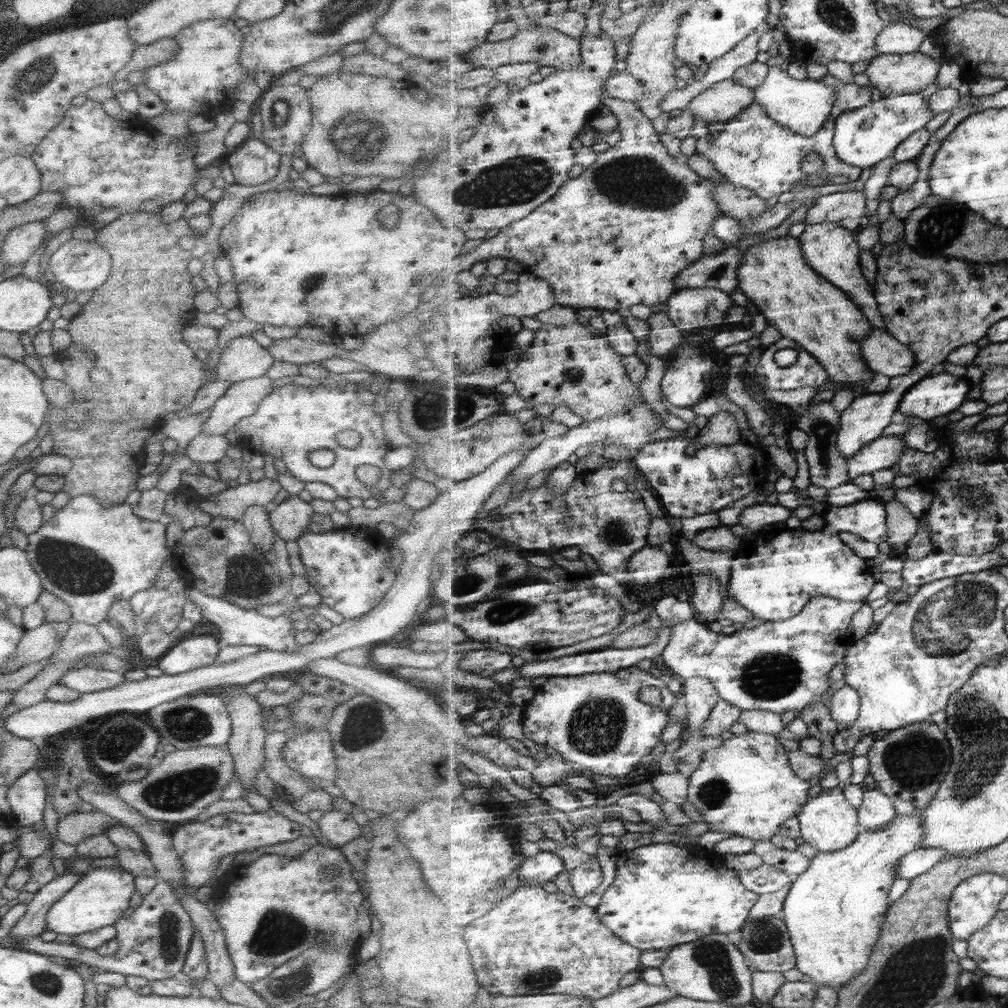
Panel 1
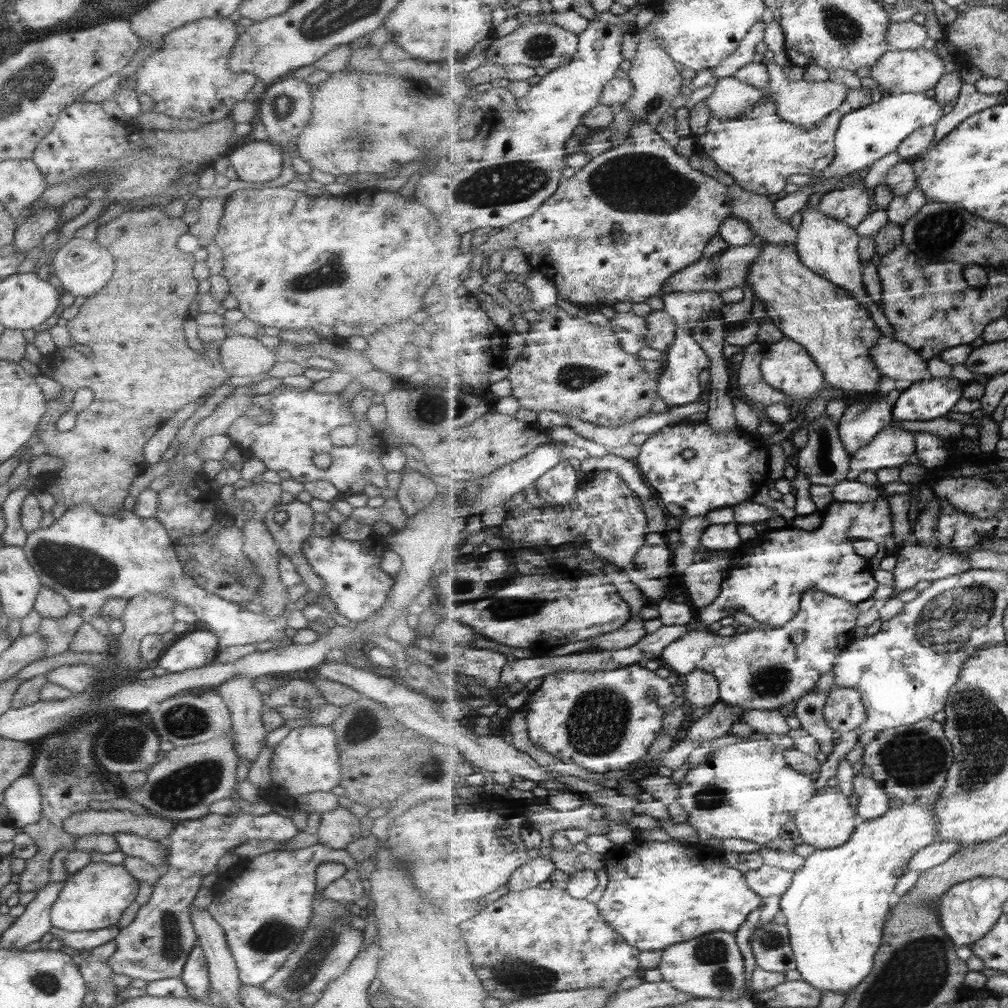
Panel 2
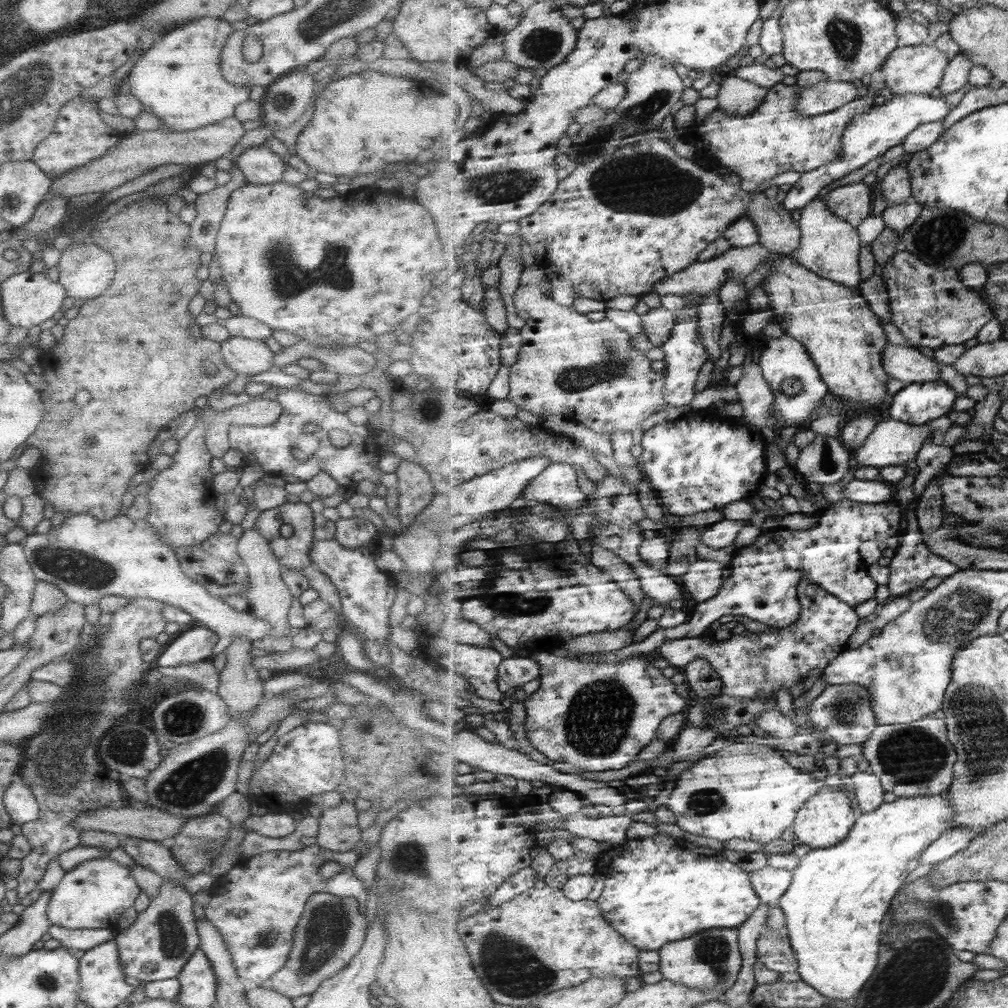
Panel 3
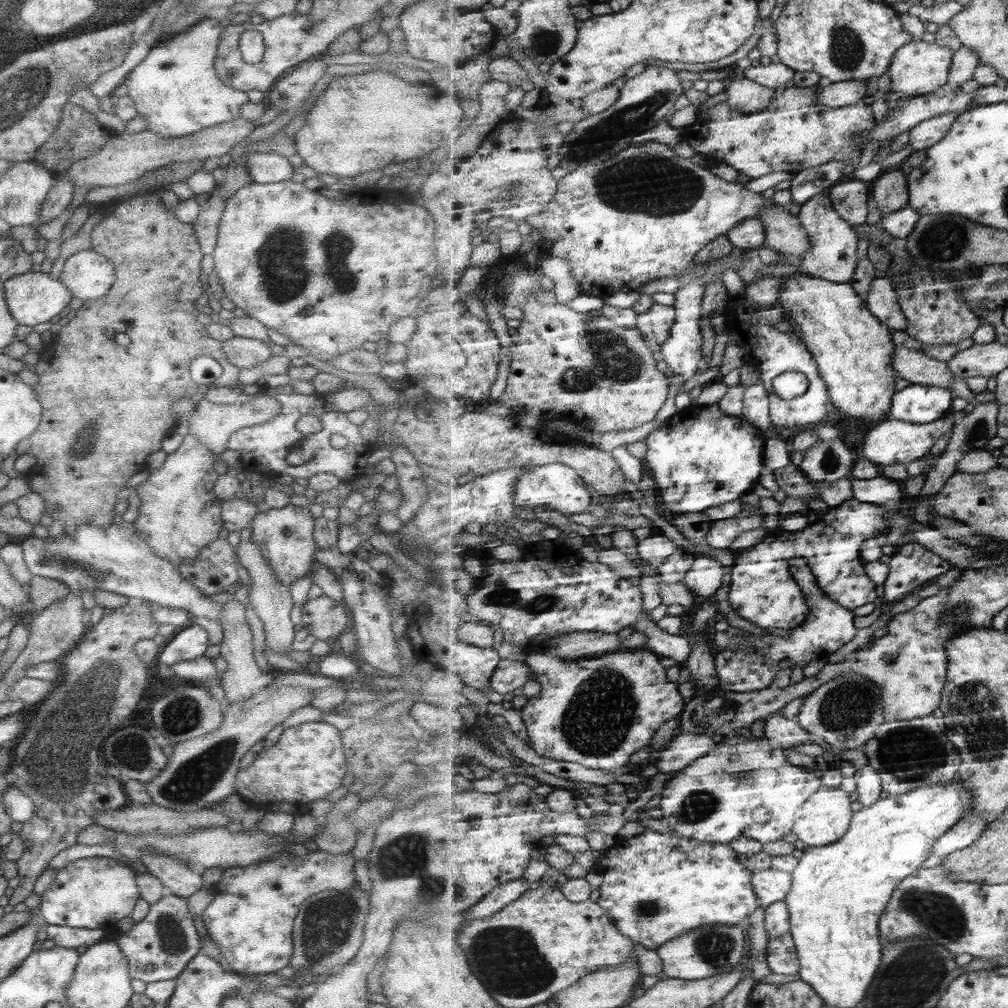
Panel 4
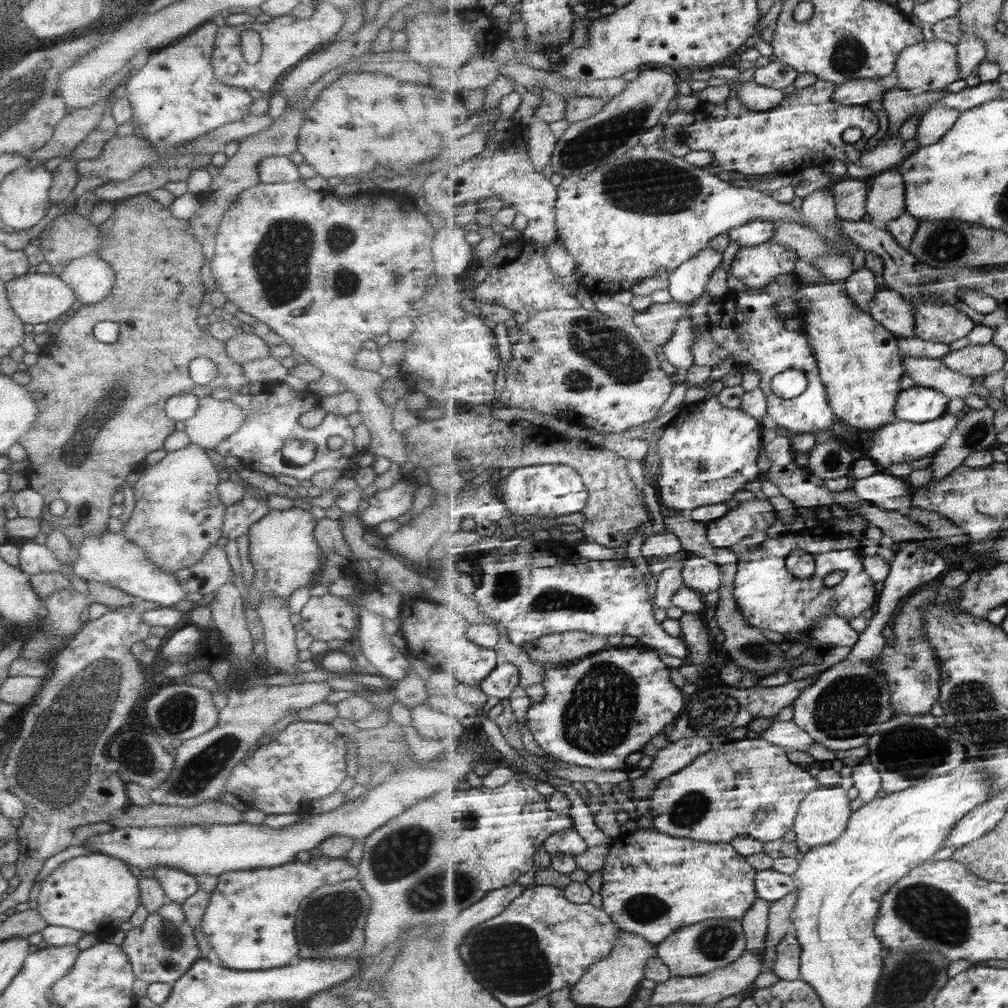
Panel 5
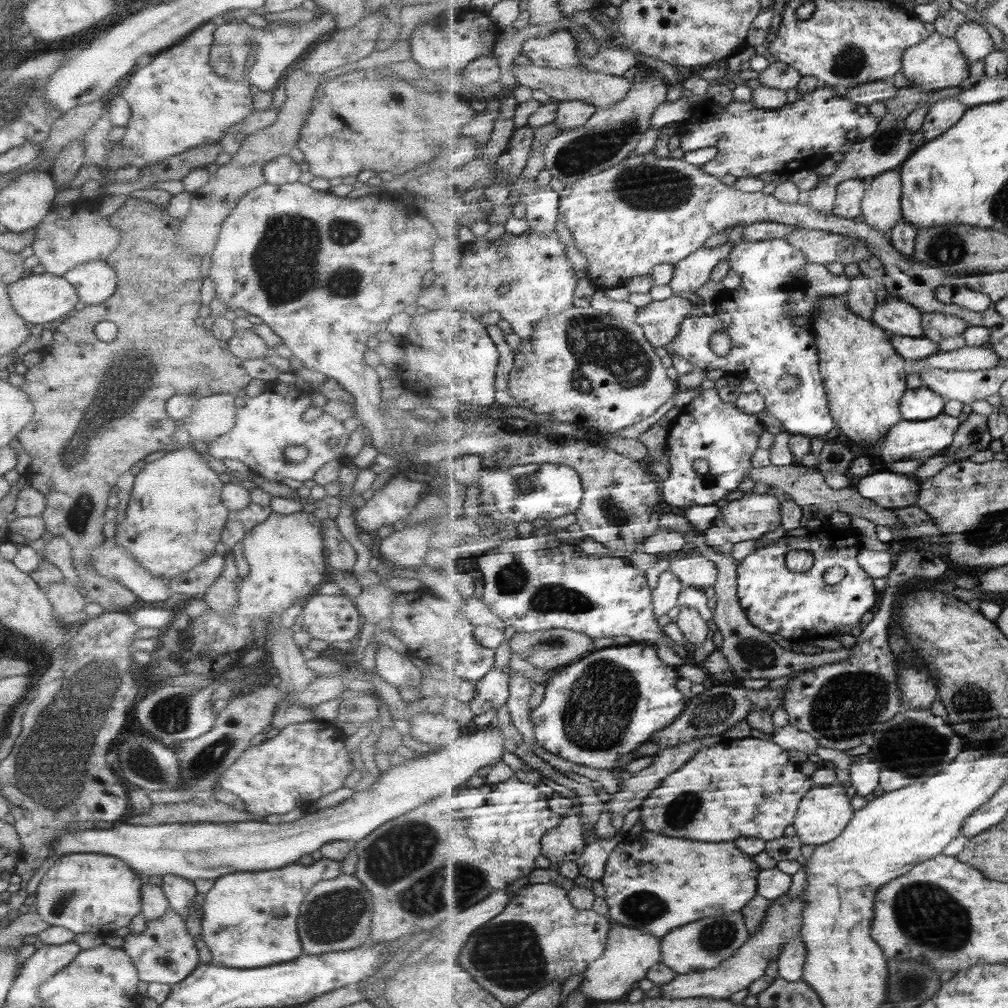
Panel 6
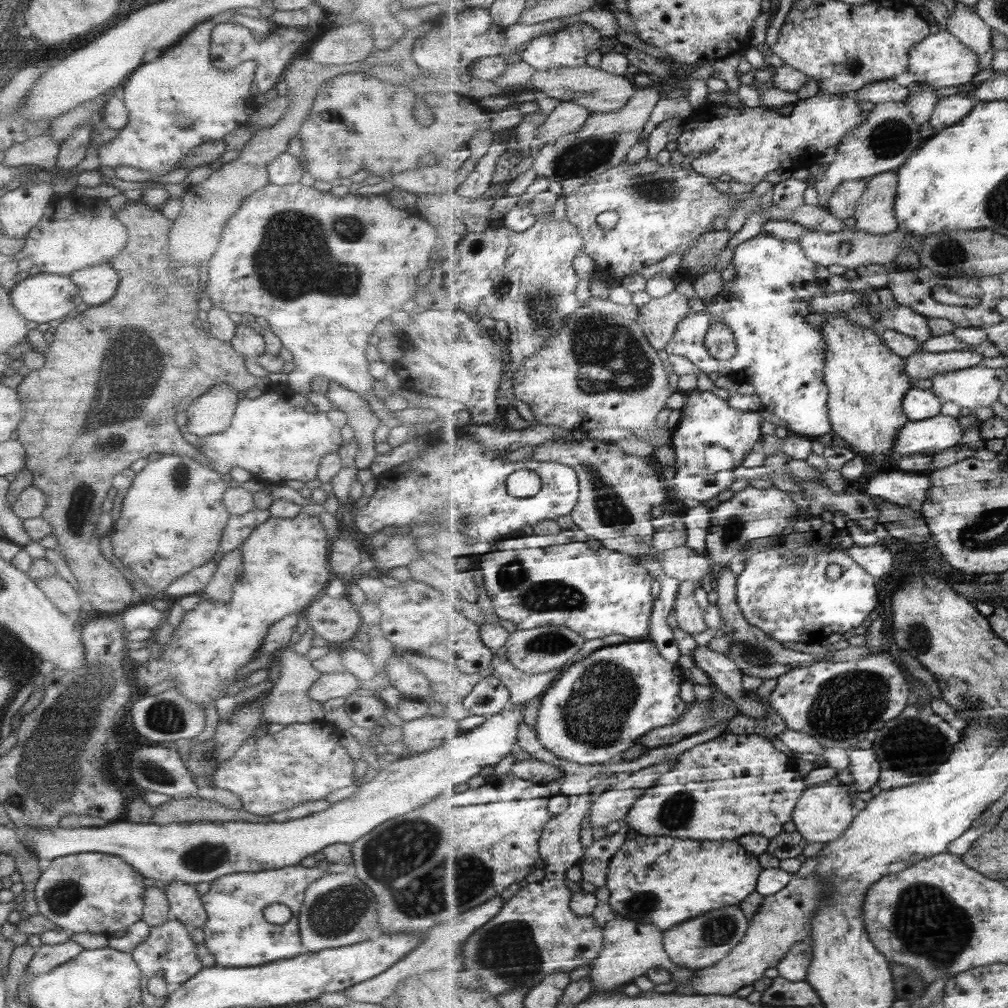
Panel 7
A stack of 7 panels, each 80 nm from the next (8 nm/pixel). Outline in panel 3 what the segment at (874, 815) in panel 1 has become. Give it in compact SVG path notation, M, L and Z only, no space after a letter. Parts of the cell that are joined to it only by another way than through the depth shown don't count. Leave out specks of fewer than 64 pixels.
M870 770L857 771L851 778L855 786L855 799L859 804L859 813L873 812L885 802L883 794L886 790L882 787L882 780Z

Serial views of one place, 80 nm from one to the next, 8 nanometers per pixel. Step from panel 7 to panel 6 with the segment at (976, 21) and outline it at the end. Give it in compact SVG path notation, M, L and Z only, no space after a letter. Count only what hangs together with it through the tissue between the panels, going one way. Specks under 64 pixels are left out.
M965 20L955 33L961 50L971 63L987 58L989 53L995 51L995 42L985 26L976 21Z

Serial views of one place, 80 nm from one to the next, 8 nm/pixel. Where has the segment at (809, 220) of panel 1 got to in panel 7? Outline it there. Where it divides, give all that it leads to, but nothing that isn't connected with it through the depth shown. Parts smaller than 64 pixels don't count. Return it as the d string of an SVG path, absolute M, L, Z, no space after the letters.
M858 179L842 183L835 196L829 200L829 206L826 210L833 216L838 217L841 221L854 217L857 212L860 200L866 192L867 180Z

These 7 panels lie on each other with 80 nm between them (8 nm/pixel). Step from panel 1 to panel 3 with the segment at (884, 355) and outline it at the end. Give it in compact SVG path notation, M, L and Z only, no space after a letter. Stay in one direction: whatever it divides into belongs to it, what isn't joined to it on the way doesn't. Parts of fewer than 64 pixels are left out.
M888 344L882 360L892 378L898 378L906 384L937 382L941 378L941 363L933 357L925 356L916 346Z

